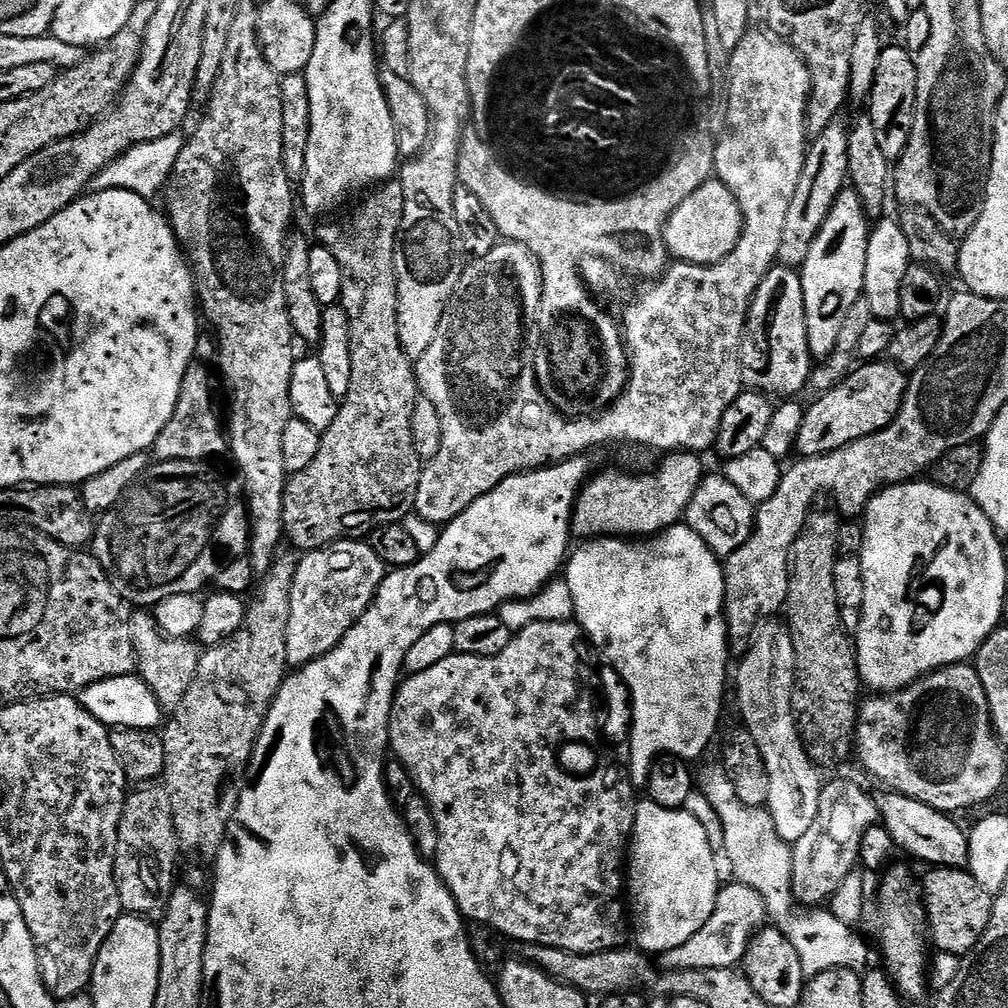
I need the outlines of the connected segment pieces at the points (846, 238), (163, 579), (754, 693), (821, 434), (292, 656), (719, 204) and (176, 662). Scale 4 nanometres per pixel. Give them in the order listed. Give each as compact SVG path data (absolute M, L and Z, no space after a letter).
M854 190L841 192L822 230L818 230L818 238L814 238L814 246L810 246L806 262L799 269L806 302L808 345L817 361L828 359L836 349L846 314L850 314L854 302L864 295L869 233L870 217L858 193Z
M199 460L153 463L151 475L131 484L124 497L99 517L92 535L91 555L102 566L116 593L129 605L155 606L171 596L203 593L203 588L215 581L221 568L249 551L250 517L241 485L236 483L227 488L222 481L208 476L212 466Z
M776 622L765 623L755 633L750 647L743 653L740 669L737 672L735 669L734 680L736 676L736 700L740 703L743 727L748 729L754 742L758 742L758 750L762 750L770 774L770 798L766 809L773 816L777 833L788 845L793 845L814 826L814 818L818 818L822 772L806 754L792 713L792 687L796 681L792 636L783 623L772 623Z
M884 358L853 367L841 384L817 395L816 401L805 407L796 452L804 458L825 456L889 428L904 404L909 379L905 369Z
M339 540L319 552L301 555L290 592L290 622L286 630L289 665L311 664L334 651L372 604L385 575L382 558L364 540Z
M708 180L670 218L664 227L664 245L673 261L685 264L721 264L738 246L744 229L742 210L734 194L720 180Z
M136 610L132 613L132 650L136 653L136 668L140 679L152 688L160 702L161 709L175 710L190 690L194 674L198 670L201 649L188 638L177 638L160 630L156 617L151 611Z

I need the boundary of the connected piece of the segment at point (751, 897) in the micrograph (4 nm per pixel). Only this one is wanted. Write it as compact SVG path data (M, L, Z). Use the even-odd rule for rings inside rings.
M728 882L723 885L716 899L714 906L714 914L710 914L710 918L706 922L706 926L702 926L702 930L698 930L698 934L694 934L694 938L686 938L686 942L682 942L682 946L674 946L674 950L663 953L659 957L658 964L661 969L677 972L678 970L710 970L711 968L736 968L741 963L748 949L748 944L752 937L756 935L758 929L765 923L766 913L764 909L763 899L750 886Z

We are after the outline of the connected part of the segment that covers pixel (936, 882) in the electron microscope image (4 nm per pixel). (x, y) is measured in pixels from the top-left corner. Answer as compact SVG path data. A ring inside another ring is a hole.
M933 867L924 876L922 899L928 918L930 940L944 952L971 953L976 943L984 937L992 917L993 893L988 892L964 868Z

